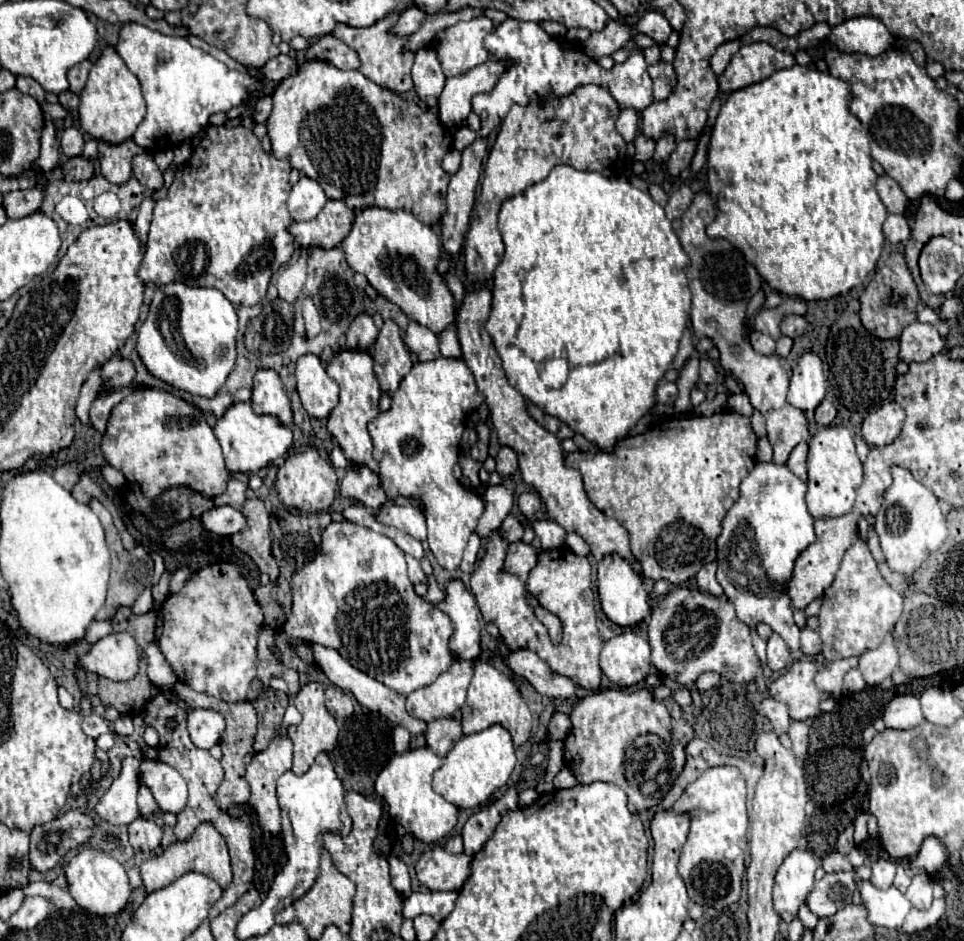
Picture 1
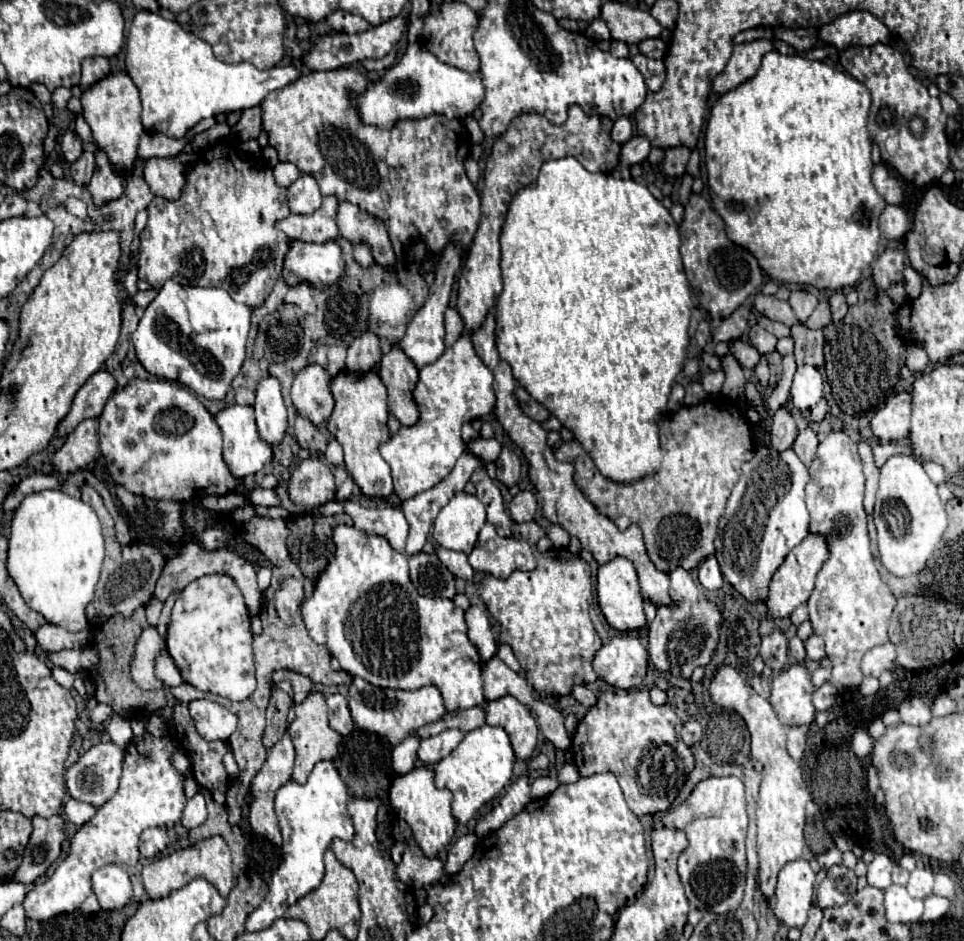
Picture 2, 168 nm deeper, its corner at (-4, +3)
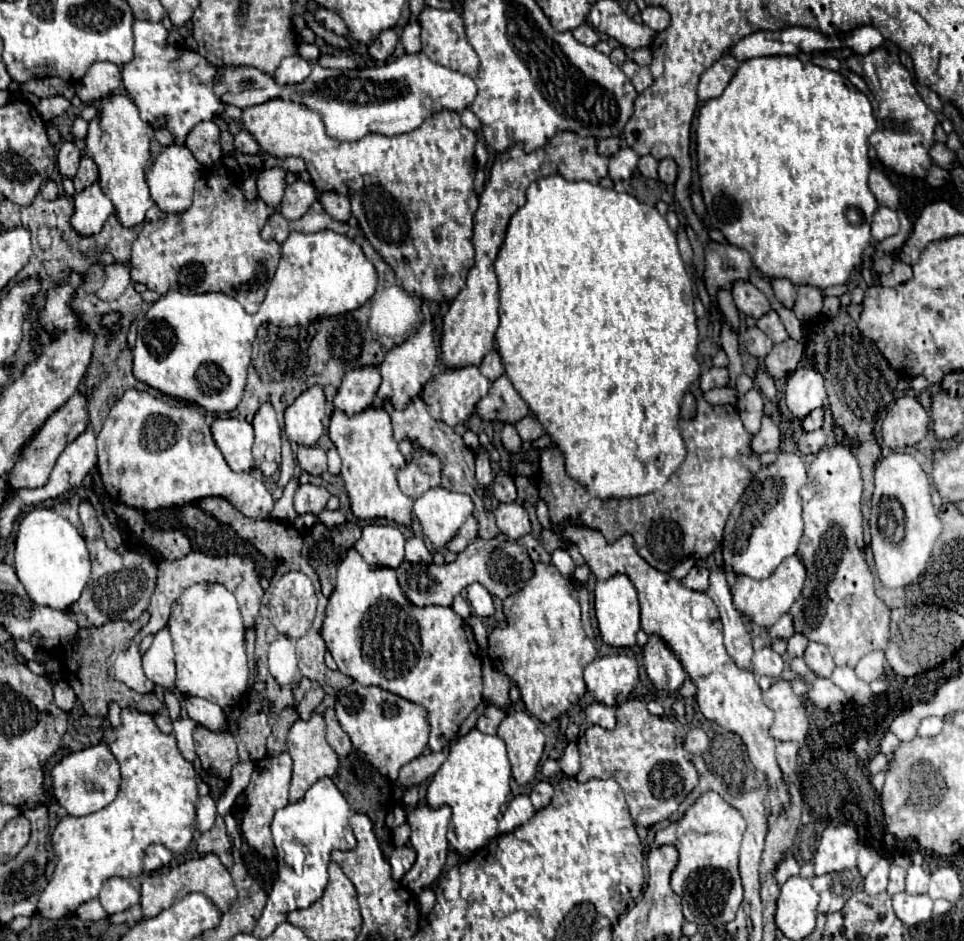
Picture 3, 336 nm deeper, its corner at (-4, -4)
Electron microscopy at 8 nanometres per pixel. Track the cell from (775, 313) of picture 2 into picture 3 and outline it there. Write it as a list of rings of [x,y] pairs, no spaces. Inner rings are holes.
[[[735,282],[733,300],[743,314],[747,314],[755,320],[759,320],[763,314],[767,314],[771,310],[771,304],[765,298],[765,294],[761,290],[757,290],[751,282]]]

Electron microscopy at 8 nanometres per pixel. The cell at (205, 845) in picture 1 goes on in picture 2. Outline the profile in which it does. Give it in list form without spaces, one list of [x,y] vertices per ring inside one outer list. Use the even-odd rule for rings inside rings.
[[[211,837],[211,839],[199,841],[193,847],[179,849],[169,857],[157,859],[157,861],[143,867],[141,877],[143,877],[143,887],[149,895],[149,899],[167,897],[169,893],[181,889],[183,885],[187,885],[191,879],[197,879],[197,877],[203,877],[211,885],[215,885],[219,895],[225,899],[229,895],[229,891],[233,889],[233,881],[235,881],[233,869],[231,869],[231,853],[229,853],[229,847],[227,847],[223,837]]]

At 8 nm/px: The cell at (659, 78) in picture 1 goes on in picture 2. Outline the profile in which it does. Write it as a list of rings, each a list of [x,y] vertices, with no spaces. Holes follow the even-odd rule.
[[[633,57],[633,63],[637,65],[637,69],[643,73],[645,77],[645,85],[649,91],[657,91],[661,89],[661,81],[665,81],[665,65],[663,61],[657,59],[645,59],[643,65],[639,65],[639,57]]]

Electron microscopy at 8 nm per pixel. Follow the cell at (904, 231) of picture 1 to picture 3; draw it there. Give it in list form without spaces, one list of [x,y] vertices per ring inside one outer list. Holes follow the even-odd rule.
[[[877,208],[877,212],[873,214],[873,222],[871,222],[871,234],[877,242],[895,236],[899,232],[899,216],[895,210],[891,208]]]

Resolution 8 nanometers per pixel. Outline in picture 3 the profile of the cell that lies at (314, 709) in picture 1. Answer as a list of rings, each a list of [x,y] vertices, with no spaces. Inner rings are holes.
[[[313,712],[313,716],[309,720],[297,720],[291,730],[289,730],[289,754],[293,758],[293,780],[291,780],[291,792],[289,792],[289,800],[297,802],[305,796],[305,792],[319,780],[325,776],[333,776],[339,768],[339,758],[333,752],[333,748],[329,746],[327,738],[325,738],[325,720],[321,714]]]

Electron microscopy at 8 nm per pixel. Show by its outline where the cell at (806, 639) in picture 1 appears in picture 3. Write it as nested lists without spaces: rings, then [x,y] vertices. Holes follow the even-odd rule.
[[[809,642],[807,650],[805,650],[805,662],[817,676],[823,676],[823,678],[829,678],[835,668],[829,650],[817,642]]]

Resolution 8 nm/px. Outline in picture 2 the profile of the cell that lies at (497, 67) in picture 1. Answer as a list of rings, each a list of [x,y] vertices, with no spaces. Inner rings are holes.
[[[409,45],[403,57],[385,71],[377,81],[369,81],[363,93],[347,91],[351,107],[357,111],[365,125],[375,125],[381,129],[391,129],[403,119],[423,119],[429,115],[445,115],[465,119],[481,105],[485,97],[483,81],[479,73],[467,73],[447,63],[441,63],[423,45]]]

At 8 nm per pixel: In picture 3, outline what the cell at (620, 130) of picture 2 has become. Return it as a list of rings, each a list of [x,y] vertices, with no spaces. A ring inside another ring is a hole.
[[[619,136],[603,138],[603,140],[599,140],[599,144],[597,144],[597,150],[599,150],[599,154],[603,154],[603,156],[613,156],[619,148],[621,148],[621,138],[619,138]]]

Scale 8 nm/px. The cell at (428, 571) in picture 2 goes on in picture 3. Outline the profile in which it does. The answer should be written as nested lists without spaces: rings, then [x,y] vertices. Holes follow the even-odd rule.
[[[475,538],[467,550],[463,550],[453,564],[411,564],[407,560],[401,562],[397,568],[397,578],[401,584],[401,590],[415,606],[451,606],[453,598],[467,588],[473,582],[483,584],[493,596],[505,598],[509,594],[515,594],[523,588],[525,580],[533,576],[533,562],[523,546],[519,546],[513,540],[483,540]]]

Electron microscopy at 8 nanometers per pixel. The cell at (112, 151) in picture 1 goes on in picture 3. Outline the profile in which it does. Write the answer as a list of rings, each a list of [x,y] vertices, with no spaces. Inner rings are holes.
[[[93,182],[89,188],[75,194],[75,214],[71,218],[71,226],[83,236],[97,234],[113,210],[113,202],[105,196],[99,182]]]

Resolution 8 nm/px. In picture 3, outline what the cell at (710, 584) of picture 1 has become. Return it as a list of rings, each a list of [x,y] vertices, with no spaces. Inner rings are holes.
[[[693,566],[691,572],[683,578],[683,586],[697,592],[705,592],[709,586],[709,570],[705,566]]]

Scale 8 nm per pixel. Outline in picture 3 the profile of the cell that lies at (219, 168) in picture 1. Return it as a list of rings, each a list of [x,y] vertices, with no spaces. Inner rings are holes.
[[[207,170],[195,184],[193,206],[189,210],[181,214],[161,212],[157,220],[145,222],[143,230],[133,242],[131,280],[145,284],[149,290],[155,290],[159,294],[167,294],[169,288],[175,288],[181,294],[221,292],[235,298],[247,314],[255,314],[265,300],[265,292],[281,258],[281,246],[275,240],[261,238],[261,228],[275,212],[277,208],[265,204],[261,198],[245,200],[241,184],[233,184],[233,178],[229,174]]]

